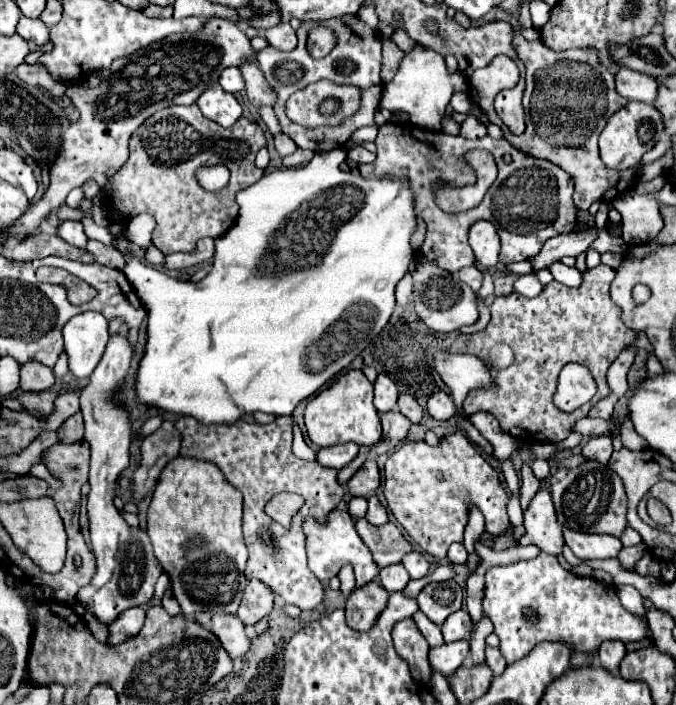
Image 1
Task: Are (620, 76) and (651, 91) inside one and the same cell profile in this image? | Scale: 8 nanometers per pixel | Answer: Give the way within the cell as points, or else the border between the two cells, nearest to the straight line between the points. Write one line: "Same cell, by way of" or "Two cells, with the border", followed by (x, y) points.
Same cell, by way of (633, 82)

